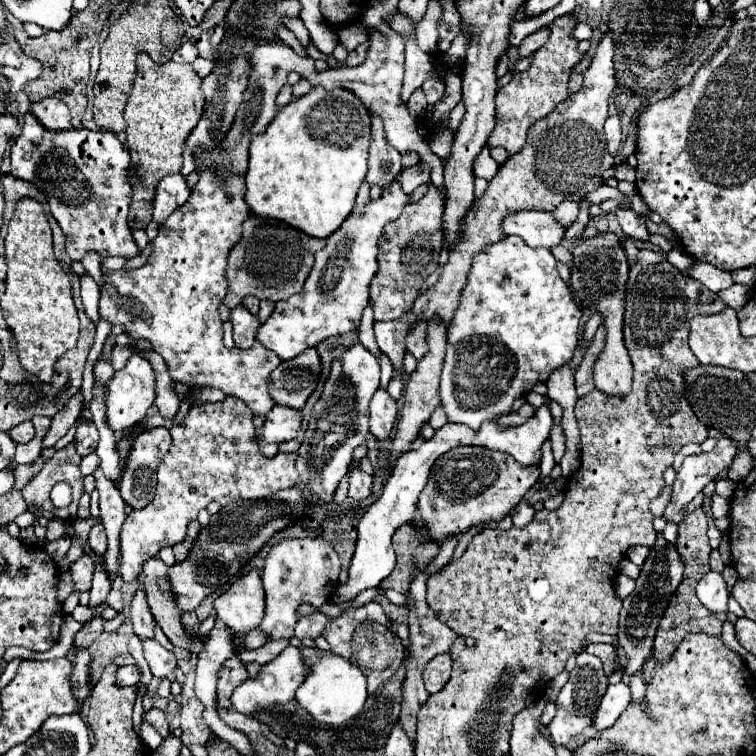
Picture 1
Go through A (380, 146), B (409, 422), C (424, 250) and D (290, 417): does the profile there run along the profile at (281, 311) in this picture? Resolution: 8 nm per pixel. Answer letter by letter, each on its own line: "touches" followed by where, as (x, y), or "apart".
A: touches (390, 183)
B: apart
C: touches (377, 251)
D: apart

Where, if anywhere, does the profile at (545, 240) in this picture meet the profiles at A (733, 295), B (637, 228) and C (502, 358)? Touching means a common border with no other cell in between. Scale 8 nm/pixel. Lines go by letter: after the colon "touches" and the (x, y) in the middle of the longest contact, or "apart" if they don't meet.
A: apart
B: apart
C: touches (527, 243)

